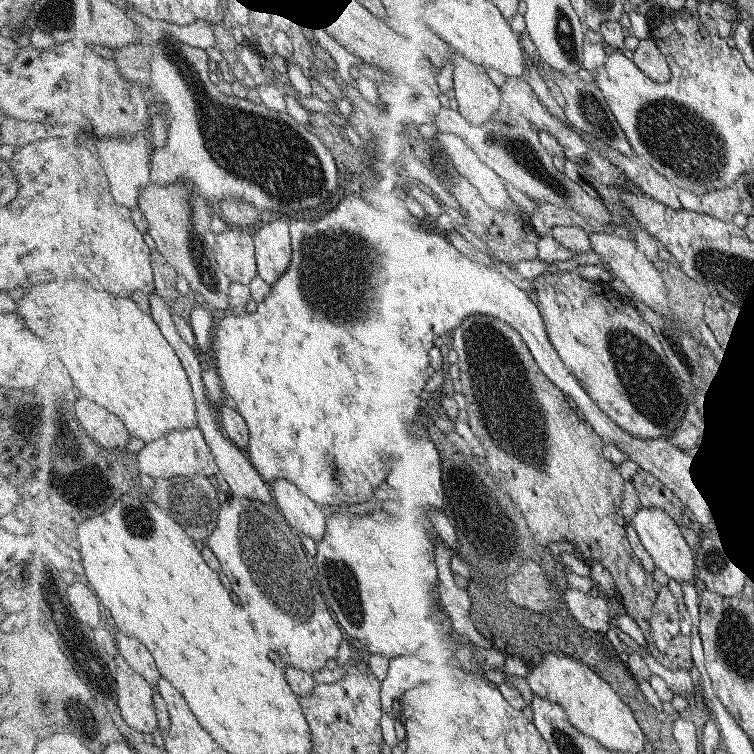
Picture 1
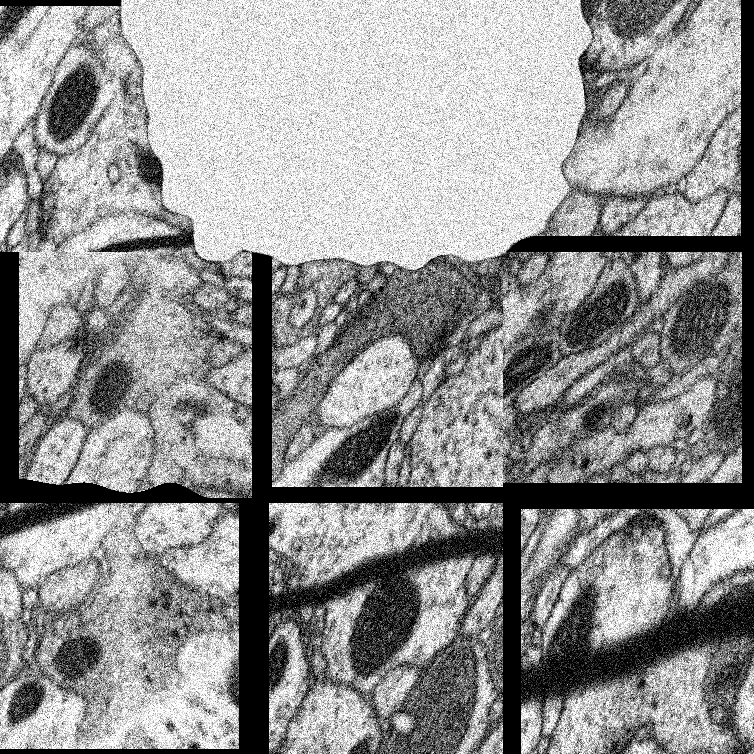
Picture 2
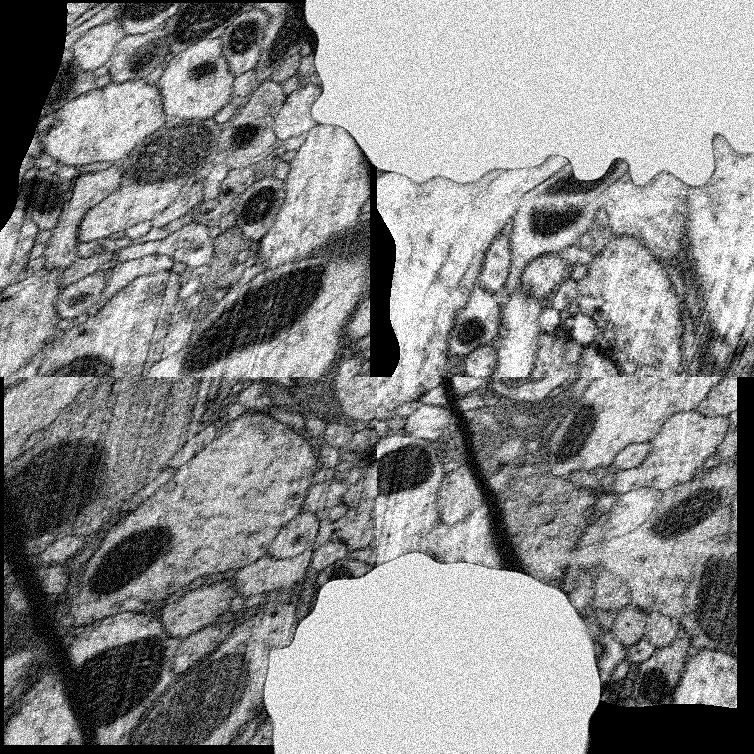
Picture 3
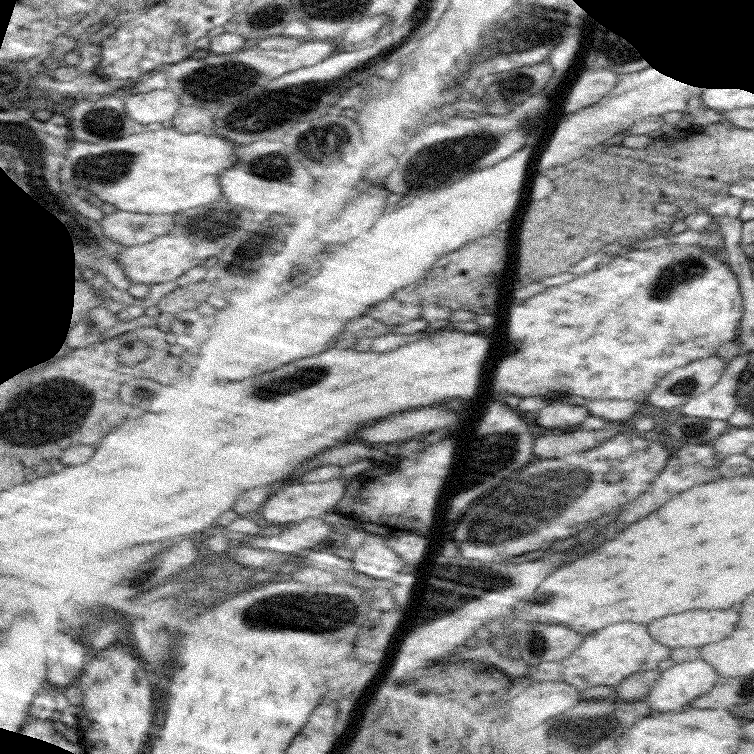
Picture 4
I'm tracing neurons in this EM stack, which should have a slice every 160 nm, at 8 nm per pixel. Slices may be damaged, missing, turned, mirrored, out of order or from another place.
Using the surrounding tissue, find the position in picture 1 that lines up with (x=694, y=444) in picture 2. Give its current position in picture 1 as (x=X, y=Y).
(x=497, y=237)

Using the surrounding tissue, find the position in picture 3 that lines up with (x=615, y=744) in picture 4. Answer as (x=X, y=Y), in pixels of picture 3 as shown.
(x=706, y=525)

